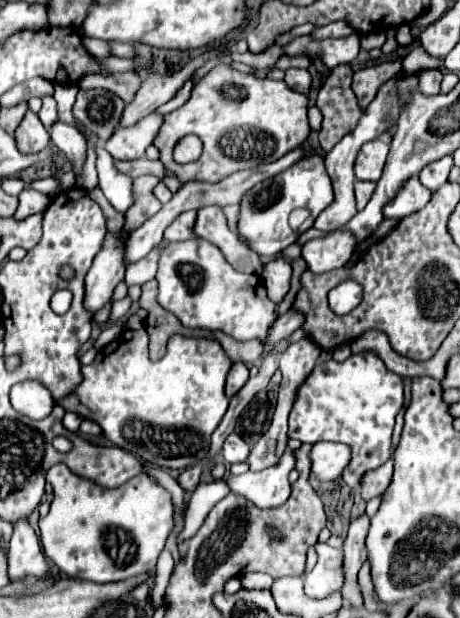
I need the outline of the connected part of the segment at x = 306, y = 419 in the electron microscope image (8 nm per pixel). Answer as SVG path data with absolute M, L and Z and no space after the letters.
M375 352L351 354L343 362L317 362L309 378L301 384L297 400L289 414L289 438L307 444L319 440L343 442L351 448L351 462L341 478L357 488L363 474L383 466L389 460L395 416L403 406L403 378L387 370Z

